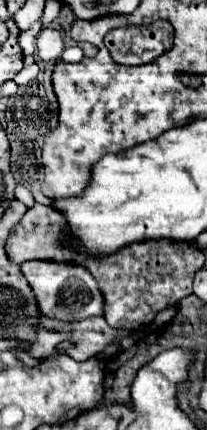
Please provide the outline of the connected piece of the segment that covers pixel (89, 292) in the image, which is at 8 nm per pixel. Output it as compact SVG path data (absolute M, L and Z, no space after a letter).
M26 261L20 265L22 275L26 277L30 289L36 297L36 307L40 315L60 321L80 321L86 317L102 315L102 293L98 291L96 279L84 269L74 267L70 263L42 263L42 261Z

